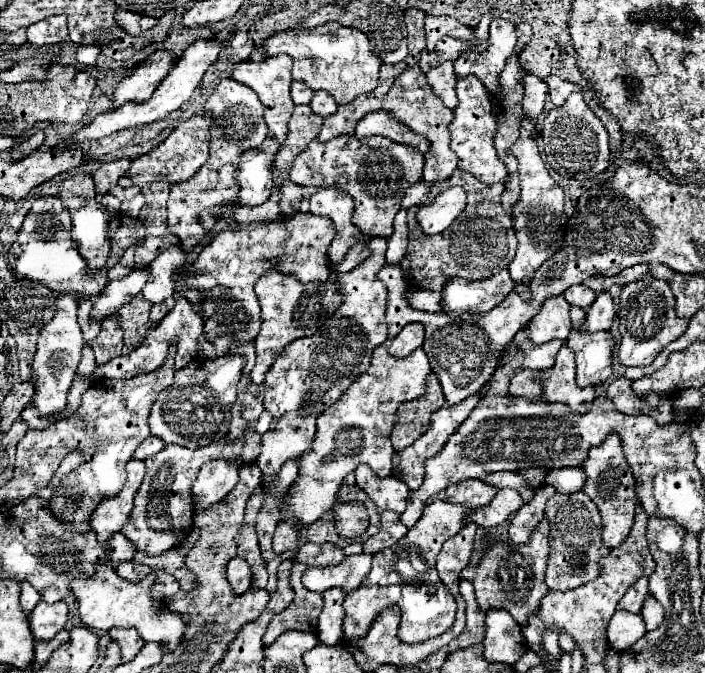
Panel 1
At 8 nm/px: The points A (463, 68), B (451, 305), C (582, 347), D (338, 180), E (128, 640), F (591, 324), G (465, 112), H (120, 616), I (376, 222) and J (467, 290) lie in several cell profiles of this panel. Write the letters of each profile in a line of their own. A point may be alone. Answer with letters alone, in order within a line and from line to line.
A
B J
C
D I
E
F
G
H

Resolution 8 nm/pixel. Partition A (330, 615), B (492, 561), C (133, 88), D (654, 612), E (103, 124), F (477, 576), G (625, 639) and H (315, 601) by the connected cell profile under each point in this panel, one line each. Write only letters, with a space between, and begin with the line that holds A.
A
B F
C
D
E
G
H

